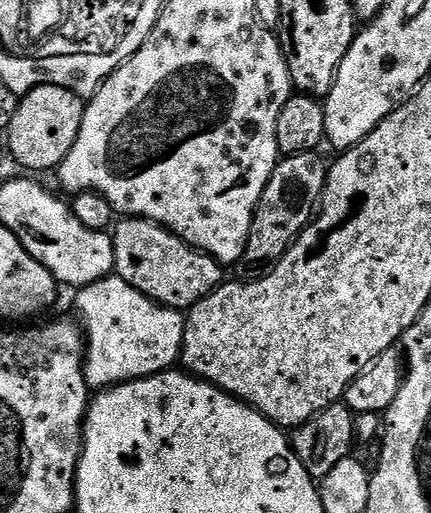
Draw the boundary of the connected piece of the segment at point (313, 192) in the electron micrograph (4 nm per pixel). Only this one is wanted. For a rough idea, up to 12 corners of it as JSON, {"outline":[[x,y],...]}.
{"outline":[[317,152],[286,156],[253,213],[238,277],[262,280],[314,219]]}

